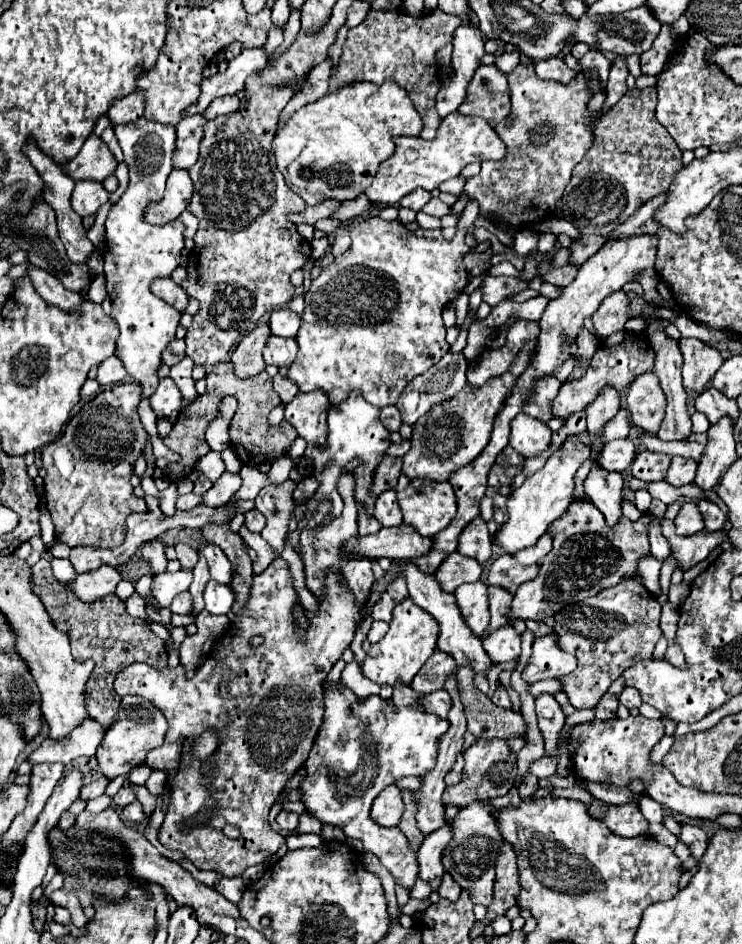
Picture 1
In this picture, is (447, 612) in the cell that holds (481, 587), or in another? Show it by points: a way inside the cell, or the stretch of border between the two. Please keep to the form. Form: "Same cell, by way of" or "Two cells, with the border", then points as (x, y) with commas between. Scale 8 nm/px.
Two cells, with the border (452, 593), (459, 607), (459, 612), (461, 612), (463, 620), (467, 623), (468, 629), (471, 629), (475, 636), (482, 639)

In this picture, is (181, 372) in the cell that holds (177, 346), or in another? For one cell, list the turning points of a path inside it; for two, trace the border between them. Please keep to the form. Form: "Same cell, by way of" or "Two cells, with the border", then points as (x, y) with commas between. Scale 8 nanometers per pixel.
Two cells, with the border (171, 367), (181, 362), (186, 357), (186, 355)

